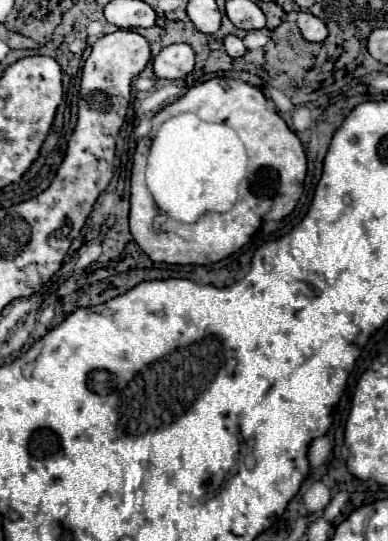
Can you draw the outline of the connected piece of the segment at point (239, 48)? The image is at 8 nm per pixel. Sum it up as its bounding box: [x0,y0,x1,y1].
[224,35,246,59]

